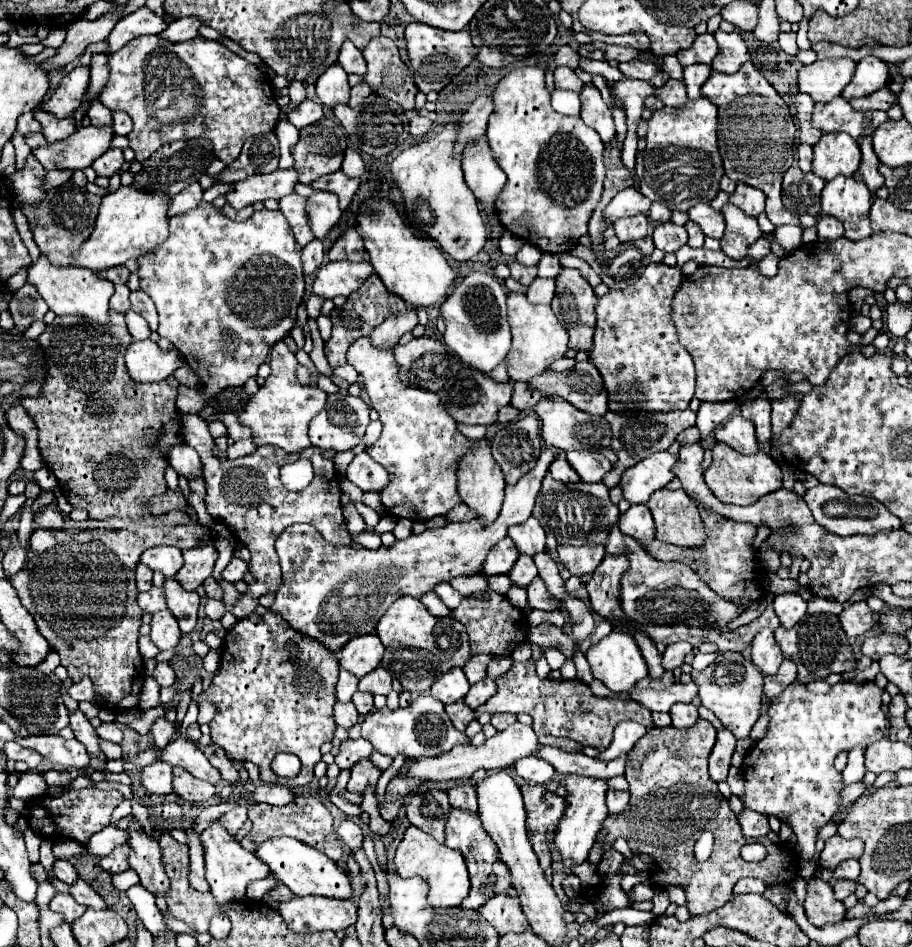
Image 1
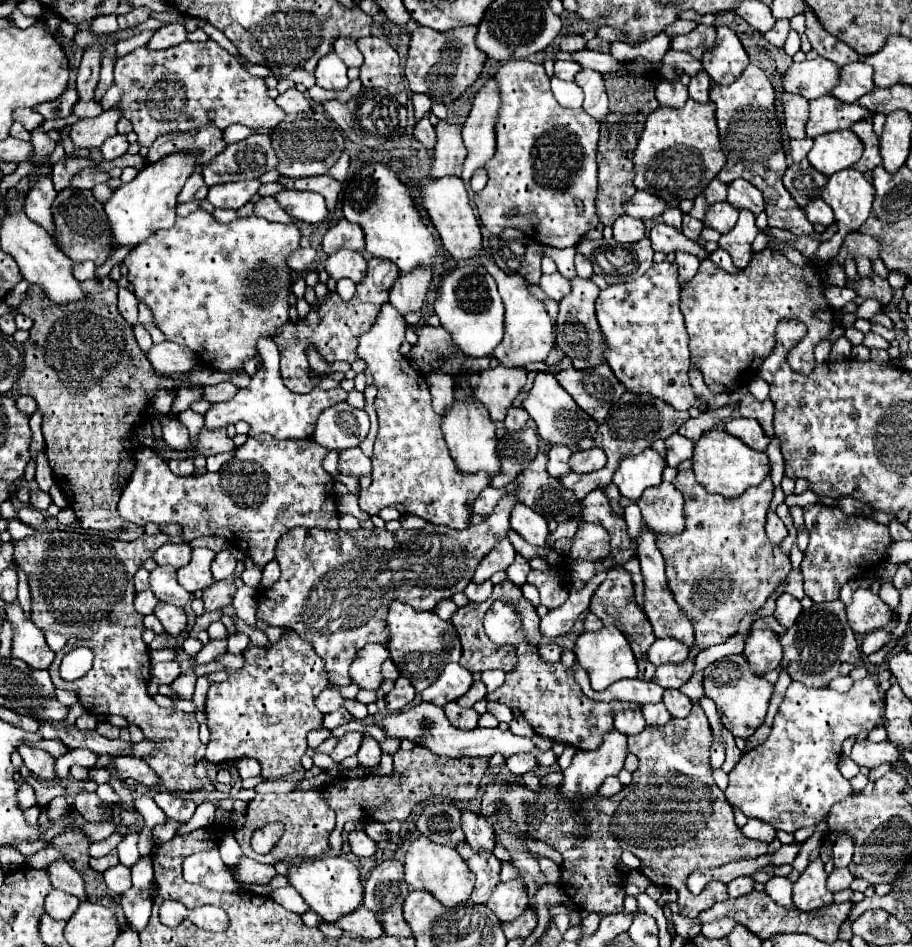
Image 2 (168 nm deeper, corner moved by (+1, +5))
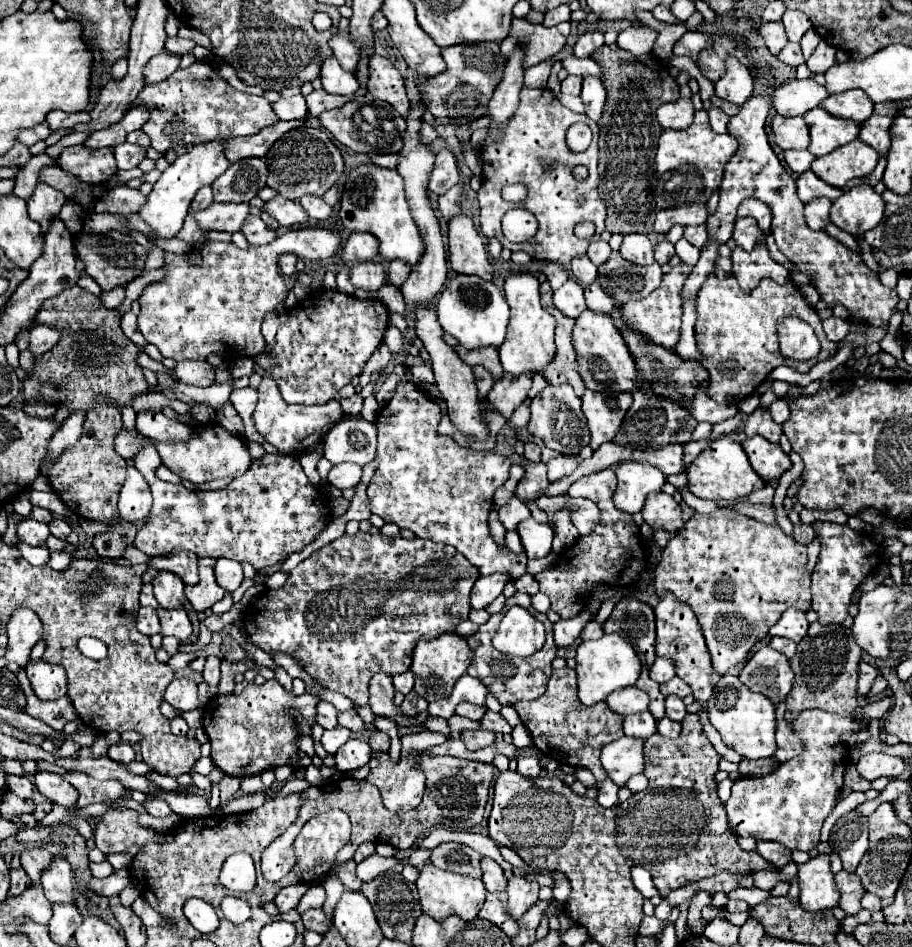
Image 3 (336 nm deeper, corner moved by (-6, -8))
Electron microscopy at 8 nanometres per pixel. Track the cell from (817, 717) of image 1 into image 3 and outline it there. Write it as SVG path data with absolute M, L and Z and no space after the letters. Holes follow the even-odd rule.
M812 708L798 714L792 730L804 746L800 756L782 762L766 776L744 776L736 780L724 808L738 836L754 836L756 840L780 842L790 850L810 852L820 842L822 824L836 806L844 786L846 746L842 740L858 734L860 724L850 716Z

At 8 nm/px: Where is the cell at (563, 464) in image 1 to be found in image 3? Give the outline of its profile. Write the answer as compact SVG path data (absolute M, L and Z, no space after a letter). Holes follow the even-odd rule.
M554 458L548 462L548 480L550 482L556 482L556 480L562 480L566 476L570 476L576 468L576 462L568 460L568 458Z

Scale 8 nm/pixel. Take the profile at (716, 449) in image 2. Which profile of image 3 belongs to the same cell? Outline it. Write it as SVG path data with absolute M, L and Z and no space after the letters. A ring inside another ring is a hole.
M720 436L720 438L712 440L710 446L706 450L702 450L698 454L698 458L690 464L690 468L686 470L686 476L688 476L688 486L690 486L692 494L696 494L698 498L704 498L704 500L734 502L734 500L746 498L750 492L766 486L762 476L758 476L754 472L754 468L750 468L748 456L742 450L742 446L728 436Z

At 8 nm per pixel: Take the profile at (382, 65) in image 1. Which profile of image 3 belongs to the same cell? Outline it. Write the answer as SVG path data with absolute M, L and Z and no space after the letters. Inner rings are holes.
M374 54L370 58L370 82L368 94L376 100L392 104L402 116L408 114L410 102L404 88L404 78L400 70L384 56Z

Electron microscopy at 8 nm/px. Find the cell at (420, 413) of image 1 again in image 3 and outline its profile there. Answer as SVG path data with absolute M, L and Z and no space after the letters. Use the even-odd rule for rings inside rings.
M398 382L392 400L378 412L378 470L368 486L368 498L372 506L372 514L378 514L384 522L392 522L398 528L412 530L418 538L428 538L434 542L450 544L458 552L462 552L474 566L478 566L480 574L506 572L510 580L526 574L526 556L514 554L510 550L502 550L496 546L488 532L488 514L492 510L492 494L506 482L510 460L502 454L476 452L472 448L458 446L450 436L438 432L440 422L440 406L432 400L420 386L414 382Z

